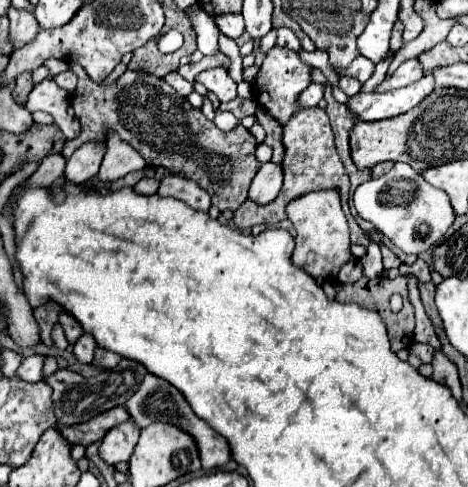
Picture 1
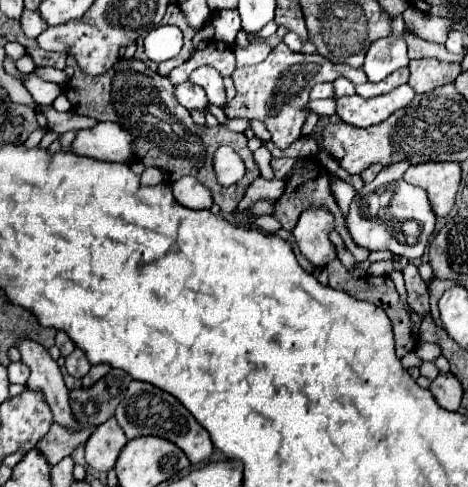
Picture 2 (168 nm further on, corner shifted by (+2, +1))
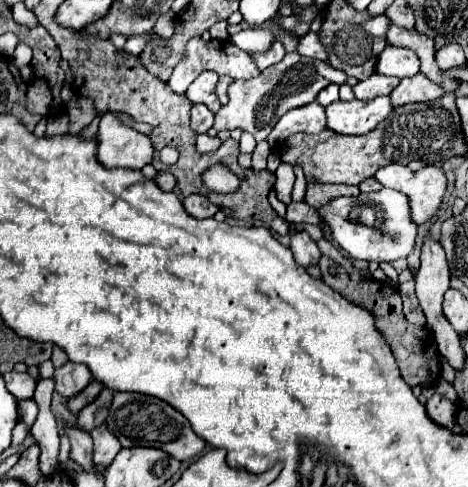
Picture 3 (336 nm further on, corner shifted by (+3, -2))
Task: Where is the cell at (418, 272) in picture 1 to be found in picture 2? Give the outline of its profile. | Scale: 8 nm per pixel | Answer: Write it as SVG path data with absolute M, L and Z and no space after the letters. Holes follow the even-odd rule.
M407 264L405 270L403 270L403 276L405 276L405 286L407 286L409 306L411 306L419 316L423 316L423 314L429 310L427 284L425 284L425 280L421 280L419 270L417 270L415 264Z

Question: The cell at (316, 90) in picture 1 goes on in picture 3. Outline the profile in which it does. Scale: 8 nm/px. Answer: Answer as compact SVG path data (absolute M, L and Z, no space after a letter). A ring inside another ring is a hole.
M328 85L326 89L322 89L320 95L318 95L318 103L326 107L326 105L338 101L338 87L340 87L340 85Z

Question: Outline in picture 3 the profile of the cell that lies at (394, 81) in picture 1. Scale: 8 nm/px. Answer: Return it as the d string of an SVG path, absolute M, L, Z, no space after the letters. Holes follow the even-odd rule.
M372 75L364 81L358 81L352 91L356 99L374 99L380 95L390 95L390 91L400 83L396 77L384 77L384 75Z

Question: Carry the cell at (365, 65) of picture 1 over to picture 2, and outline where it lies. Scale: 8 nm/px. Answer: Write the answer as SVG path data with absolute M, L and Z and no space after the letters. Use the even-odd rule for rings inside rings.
M281 42L271 50L271 54L263 62L255 66L237 68L231 74L237 94L231 102L225 104L225 114L229 118L261 120L271 132L275 146L287 148L291 142L299 138L301 126L309 116L309 108L305 102L309 100L311 88L319 82L333 82L339 76L349 78L353 84L363 84L367 80L363 68L351 68L349 64L333 64L321 54L297 54L297 52L291 52Z

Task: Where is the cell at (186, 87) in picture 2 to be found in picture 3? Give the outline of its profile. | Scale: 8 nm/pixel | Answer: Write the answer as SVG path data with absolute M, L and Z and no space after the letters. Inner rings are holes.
M194 105L192 107L192 117L190 117L190 127L196 133L208 133L208 129L214 123L214 113L206 109L206 105Z

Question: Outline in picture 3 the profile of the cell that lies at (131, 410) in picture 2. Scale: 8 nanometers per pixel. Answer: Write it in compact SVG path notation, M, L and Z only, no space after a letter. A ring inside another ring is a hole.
M114 393L110 413L106 419L108 429L118 437L122 447L156 447L166 451L168 455L176 457L178 461L192 459L202 453L204 439L200 439L186 417L178 413L168 403L150 397L150 395L138 395L138 393Z

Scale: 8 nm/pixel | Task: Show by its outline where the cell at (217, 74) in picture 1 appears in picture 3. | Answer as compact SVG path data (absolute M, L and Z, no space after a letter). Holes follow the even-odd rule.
M204 71L200 73L188 87L186 91L186 97L192 101L192 103L204 103L212 113L218 113L218 109L222 107L218 97L216 97L216 81L218 81L218 75L212 73L212 71Z

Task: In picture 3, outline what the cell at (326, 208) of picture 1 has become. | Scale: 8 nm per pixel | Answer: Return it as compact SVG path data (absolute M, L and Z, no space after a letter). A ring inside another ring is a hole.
M300 231L300 233L294 233L294 235L292 235L290 249L294 251L296 261L298 261L302 267L316 265L318 259L320 259L320 249L318 249L316 241L312 241L306 231Z

